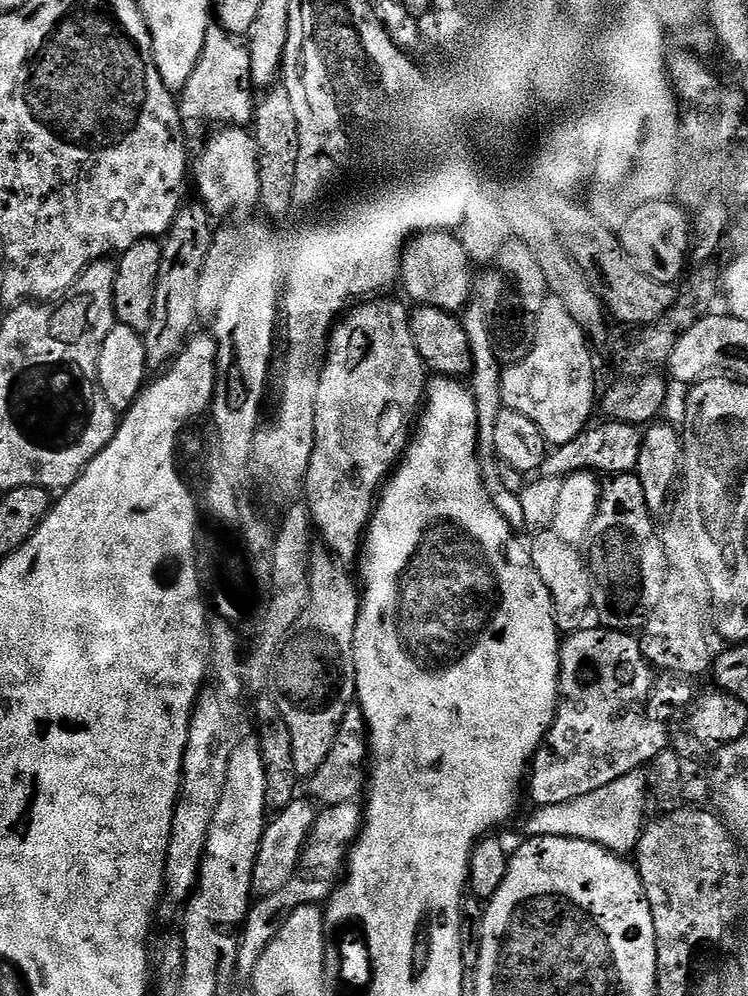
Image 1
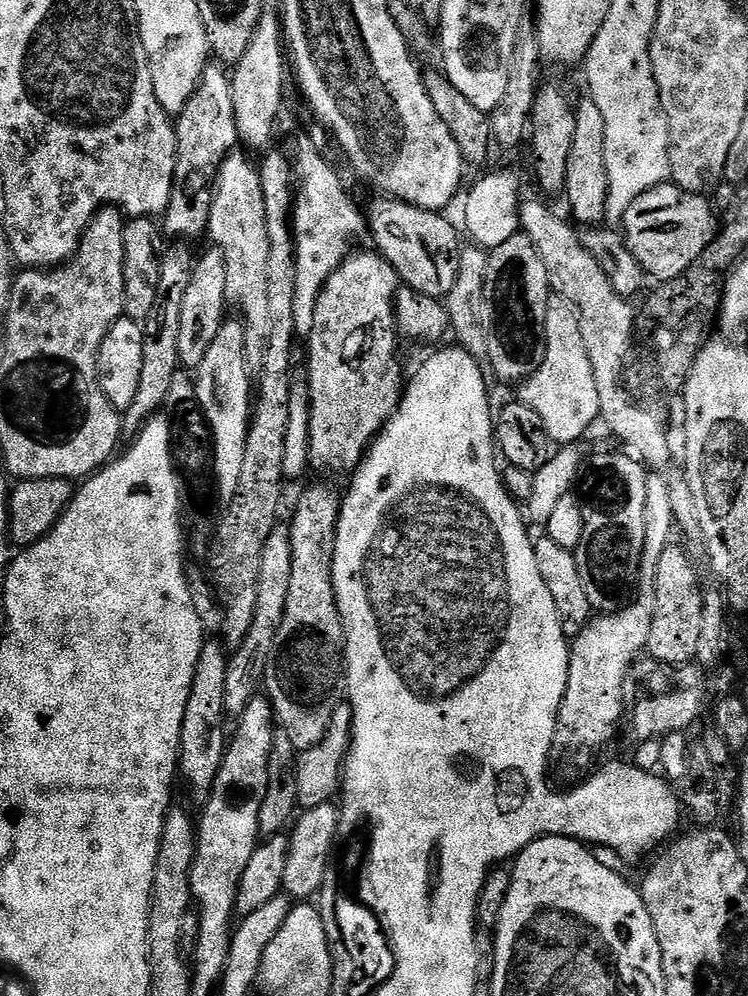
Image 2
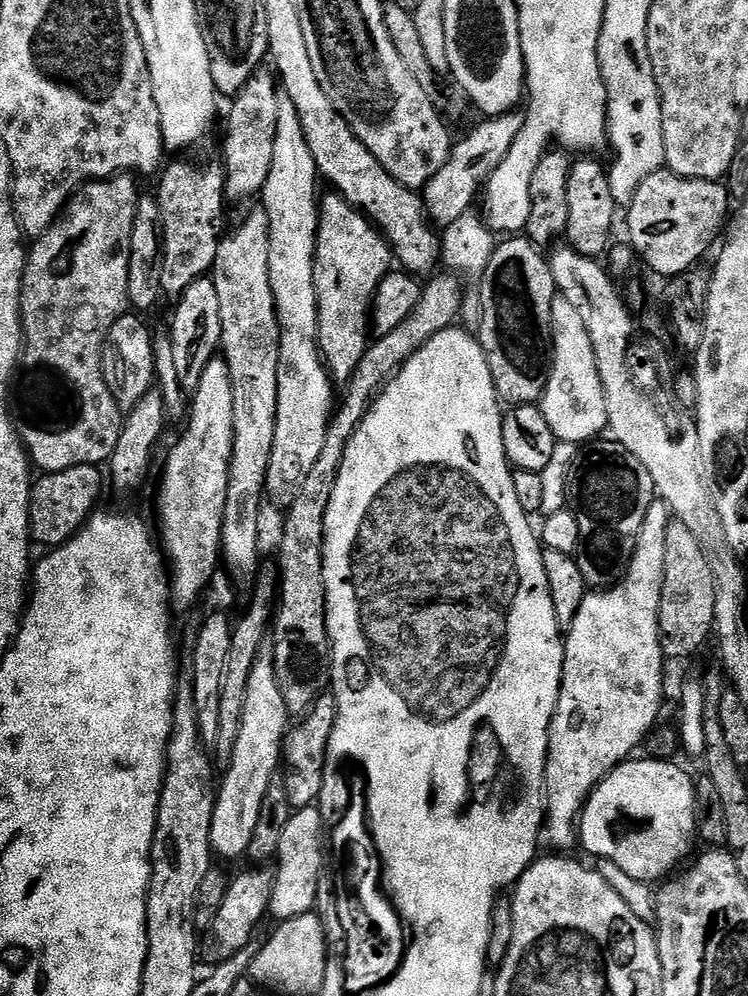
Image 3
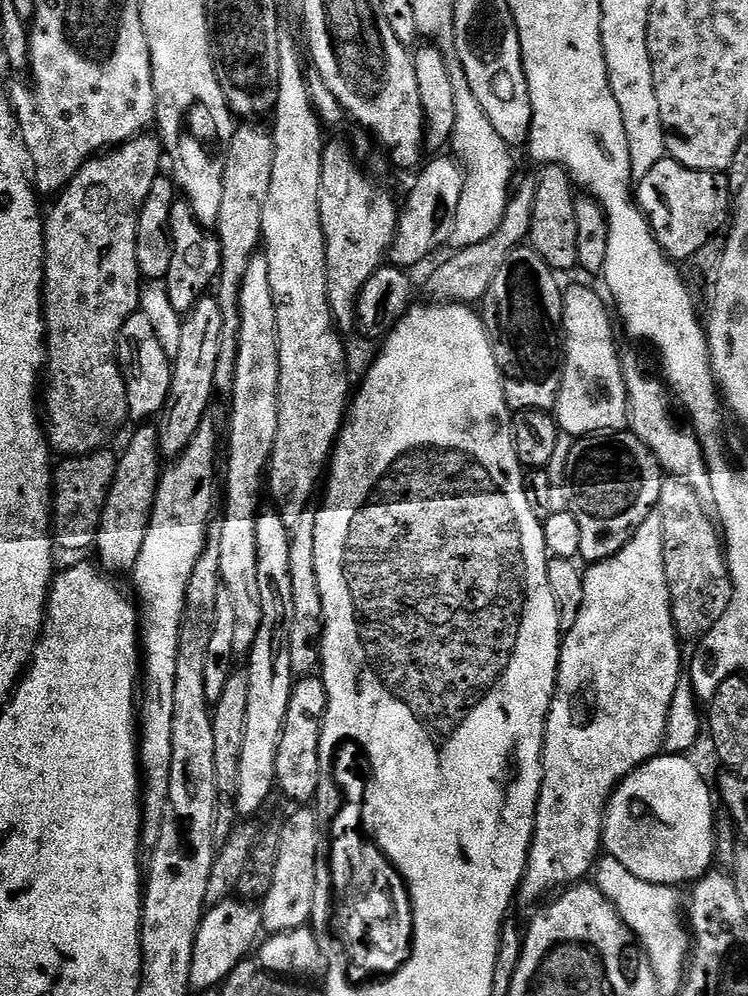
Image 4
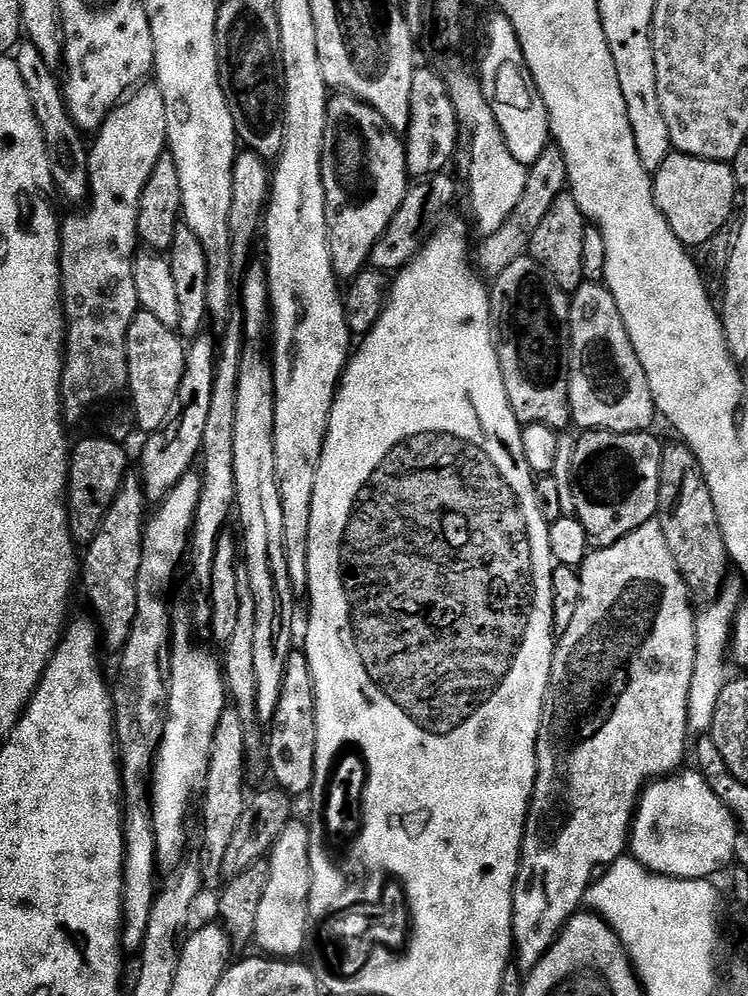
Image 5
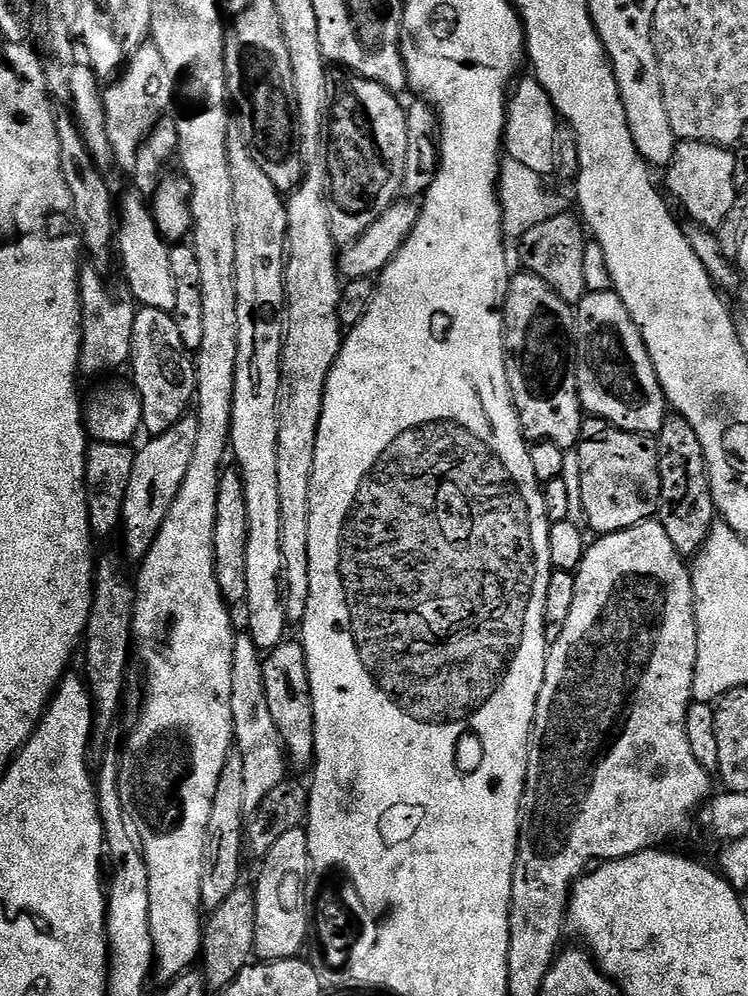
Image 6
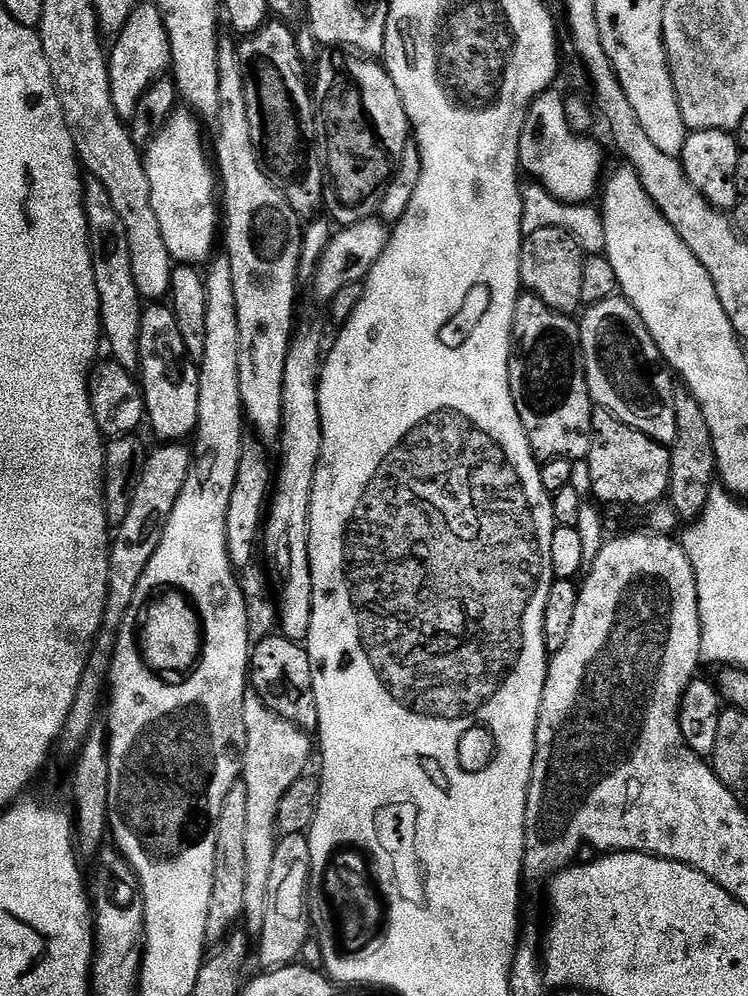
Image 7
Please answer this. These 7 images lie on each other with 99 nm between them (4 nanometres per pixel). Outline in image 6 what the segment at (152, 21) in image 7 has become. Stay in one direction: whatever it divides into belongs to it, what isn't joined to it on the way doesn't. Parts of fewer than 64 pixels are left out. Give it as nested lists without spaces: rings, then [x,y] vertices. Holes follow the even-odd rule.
[[[151,42],[138,46],[138,50],[134,50],[127,64],[109,84],[112,85],[109,88],[107,85],[102,92],[106,110],[106,138],[110,138],[115,167],[130,170],[136,161],[138,146],[142,146],[160,119],[169,115],[168,107],[171,104],[173,107],[177,99],[178,85],[170,70],[166,70],[166,62],[158,46]]]

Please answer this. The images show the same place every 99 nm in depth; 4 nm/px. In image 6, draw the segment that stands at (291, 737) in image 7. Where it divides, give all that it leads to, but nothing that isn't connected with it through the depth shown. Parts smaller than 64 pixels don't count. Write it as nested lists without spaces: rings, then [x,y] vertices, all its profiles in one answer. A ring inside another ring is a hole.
[[[251,635],[236,637],[232,655],[232,689],[230,690],[230,710],[234,722],[235,747],[242,758],[246,781],[245,813],[255,813],[270,790],[286,779],[286,757],[284,743],[280,741],[274,718],[270,718],[270,706],[266,706],[266,686],[264,685],[264,662],[261,649],[257,648]]]

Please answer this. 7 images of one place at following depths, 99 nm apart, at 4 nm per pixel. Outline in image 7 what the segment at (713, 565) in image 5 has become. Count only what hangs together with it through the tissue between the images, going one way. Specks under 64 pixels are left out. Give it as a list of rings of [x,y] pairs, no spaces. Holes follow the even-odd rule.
[[[683,386],[677,387],[674,392],[674,418],[676,437],[672,439],[669,451],[670,480],[666,500],[676,511],[677,521],[695,522],[702,514],[717,479],[716,455],[706,418],[702,418],[698,402]]]

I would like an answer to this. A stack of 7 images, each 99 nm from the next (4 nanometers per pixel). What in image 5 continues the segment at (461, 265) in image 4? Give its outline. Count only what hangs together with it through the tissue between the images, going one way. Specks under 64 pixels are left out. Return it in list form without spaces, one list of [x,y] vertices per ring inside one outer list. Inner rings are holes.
[[[555,146],[545,148],[538,162],[534,162],[528,168],[526,186],[522,190],[522,198],[518,198],[518,206],[514,206],[514,214],[510,214],[510,218],[506,218],[506,222],[502,222],[502,227],[494,230],[494,234],[483,237],[477,248],[475,245],[474,264],[481,277],[495,278],[502,274],[502,270],[506,270],[506,266],[510,266],[510,262],[518,262],[518,258],[526,255],[530,238],[534,238],[534,230],[538,230],[542,218],[550,214],[554,198],[562,195],[567,186],[568,171],[560,149]]]

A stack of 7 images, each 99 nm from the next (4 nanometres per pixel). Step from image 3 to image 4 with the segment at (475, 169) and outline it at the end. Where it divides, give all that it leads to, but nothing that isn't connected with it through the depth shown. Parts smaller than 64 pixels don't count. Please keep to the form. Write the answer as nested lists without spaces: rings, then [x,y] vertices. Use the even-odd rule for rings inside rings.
[[[440,154],[419,169],[420,177],[408,192],[408,201],[402,204],[396,221],[396,233],[388,248],[387,259],[391,267],[412,270],[415,264],[432,256],[440,247],[448,244],[454,230],[454,218],[458,218],[458,202],[462,199],[464,169],[451,155]]]

